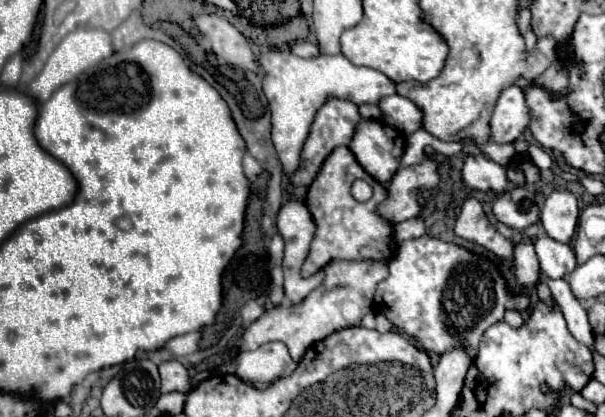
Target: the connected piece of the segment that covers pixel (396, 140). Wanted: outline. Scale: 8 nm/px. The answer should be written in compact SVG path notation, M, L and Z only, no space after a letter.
M373 119L359 123L349 143L361 167L383 185L387 185L397 173L403 145L405 137L397 129Z

